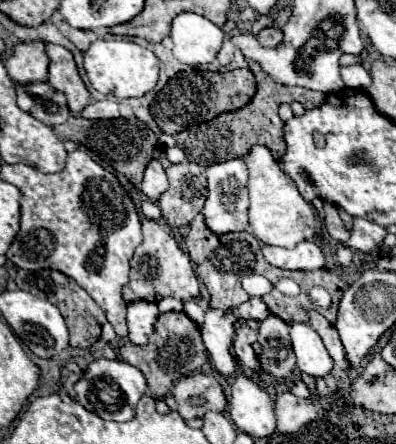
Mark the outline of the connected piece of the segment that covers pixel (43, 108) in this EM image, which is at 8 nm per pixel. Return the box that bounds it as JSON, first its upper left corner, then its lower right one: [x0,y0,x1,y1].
[16,82,70,126]

